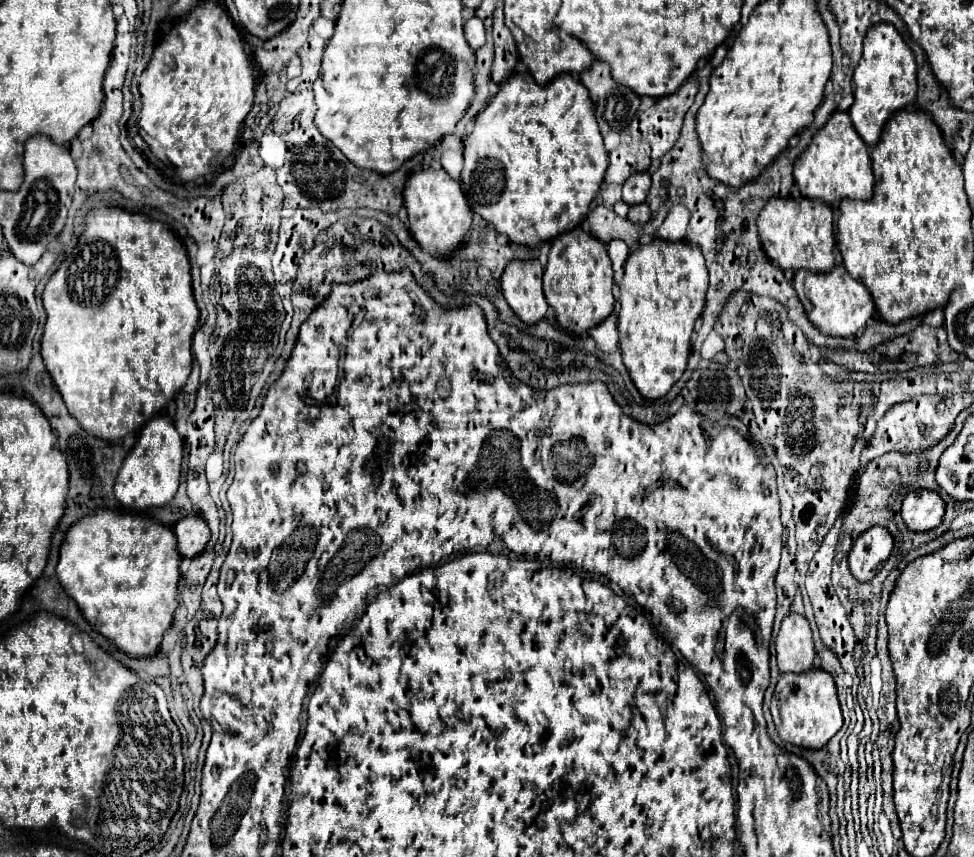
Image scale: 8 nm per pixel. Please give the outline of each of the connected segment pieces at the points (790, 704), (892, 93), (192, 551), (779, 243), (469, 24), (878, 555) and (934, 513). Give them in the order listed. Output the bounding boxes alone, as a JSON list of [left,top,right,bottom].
[[770,668,842,748],[848,24,916,144],[174,516,210,558],[758,198,834,272],[464,16,484,50],[850,526,892,582],[900,490,944,532]]

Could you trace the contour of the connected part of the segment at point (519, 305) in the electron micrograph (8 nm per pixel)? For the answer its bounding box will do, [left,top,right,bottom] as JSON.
[502,260,548,324]

